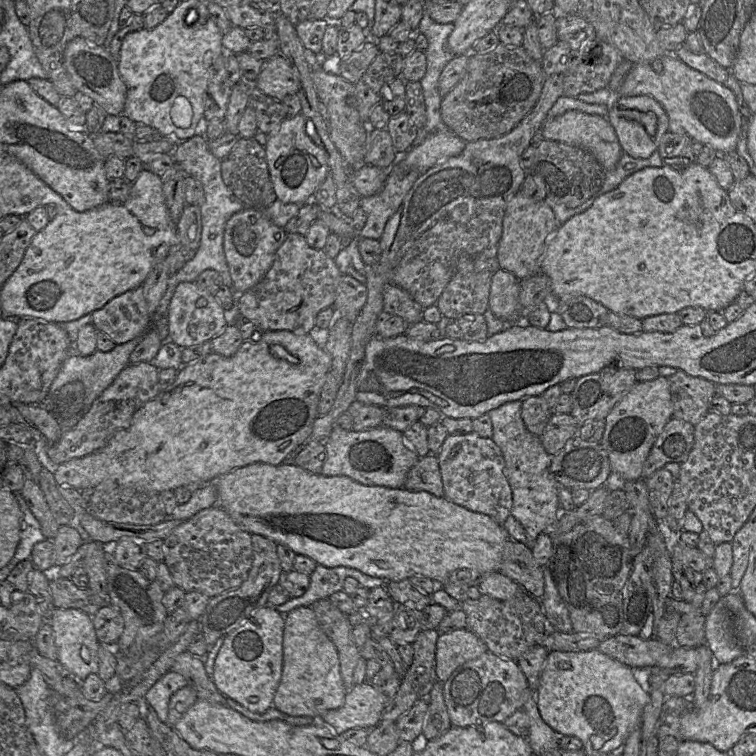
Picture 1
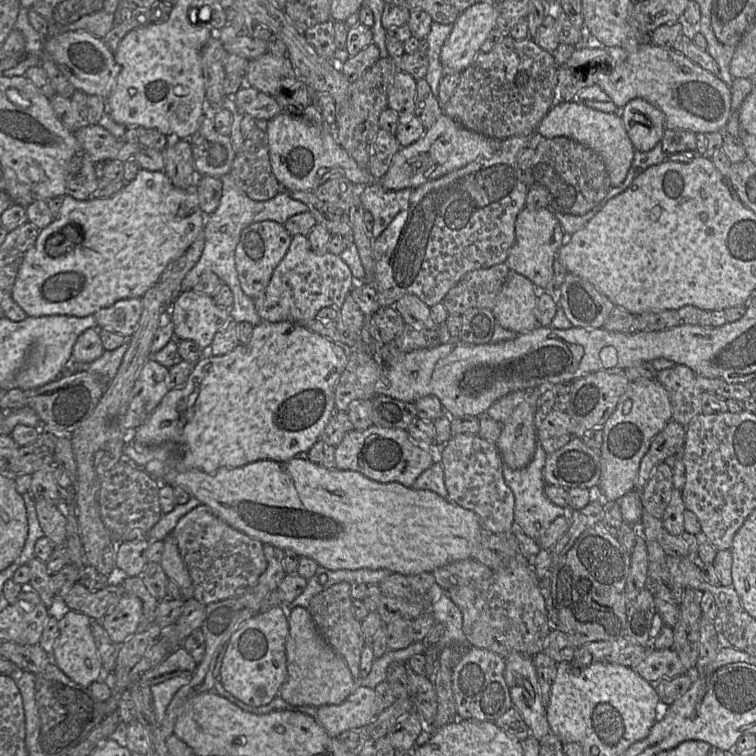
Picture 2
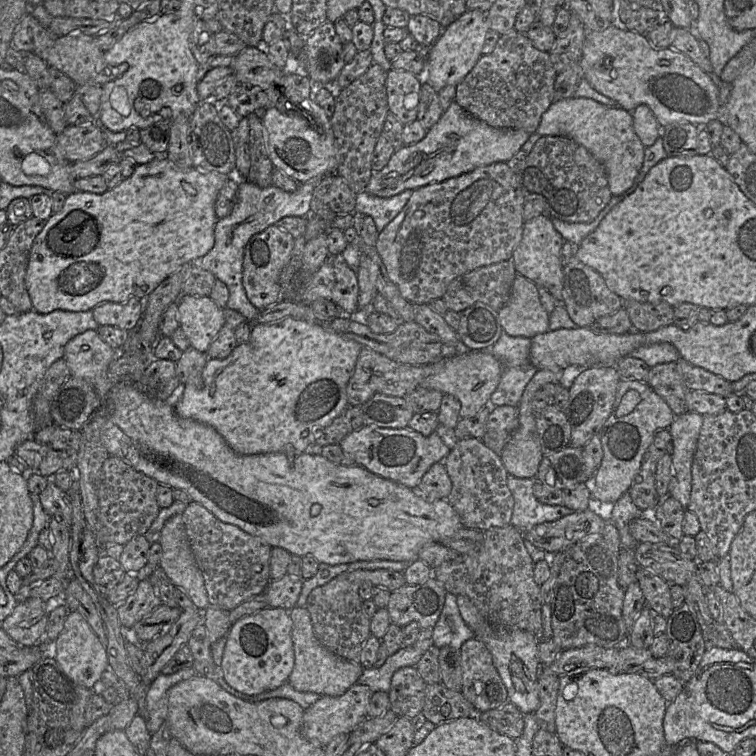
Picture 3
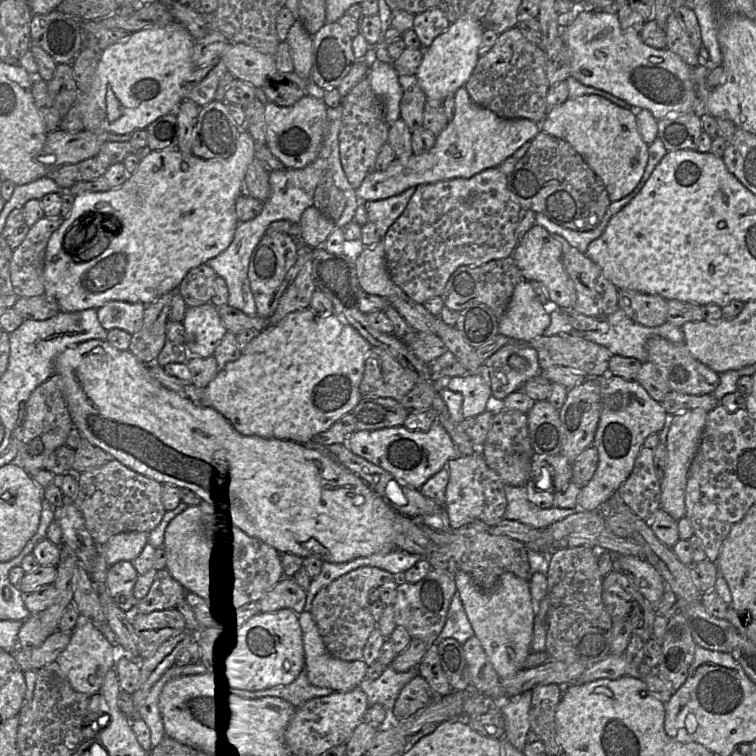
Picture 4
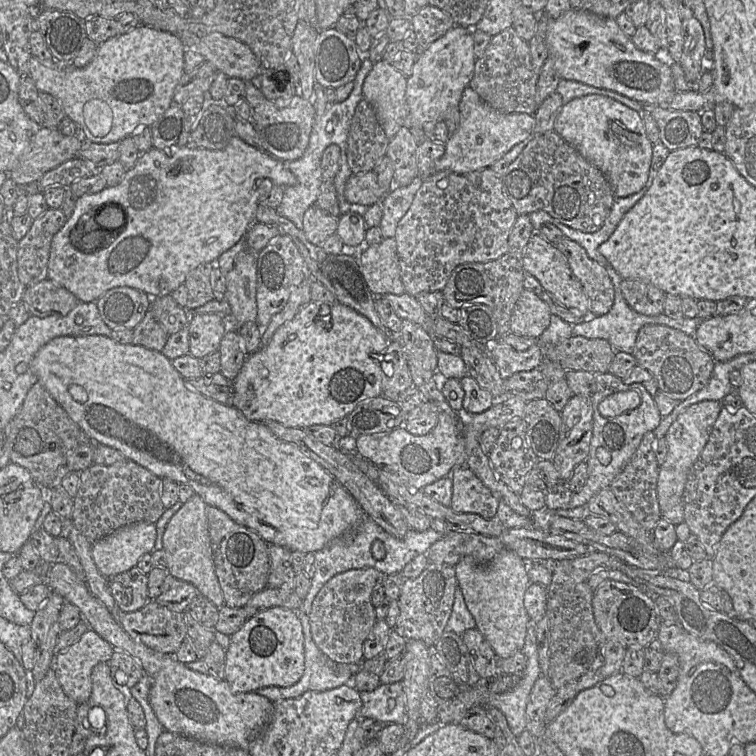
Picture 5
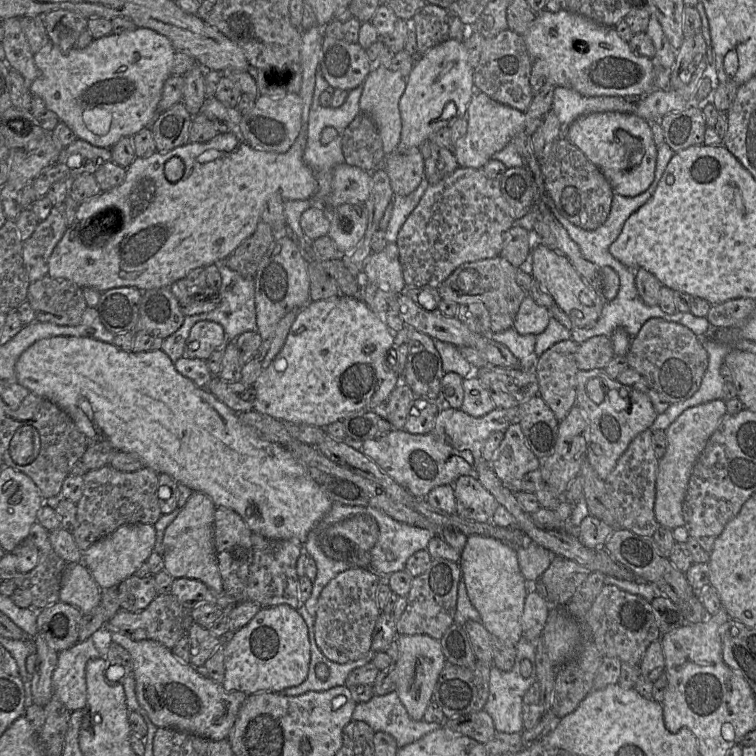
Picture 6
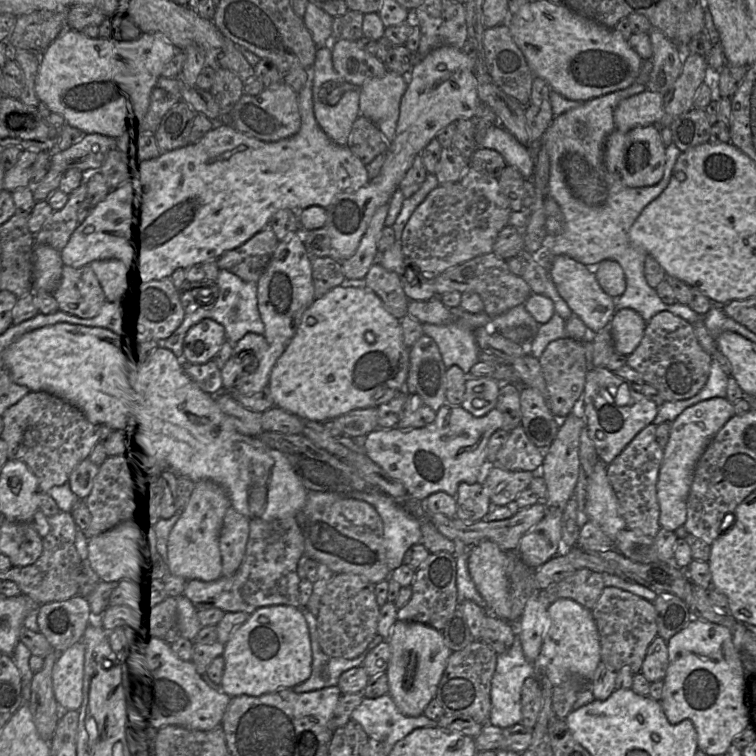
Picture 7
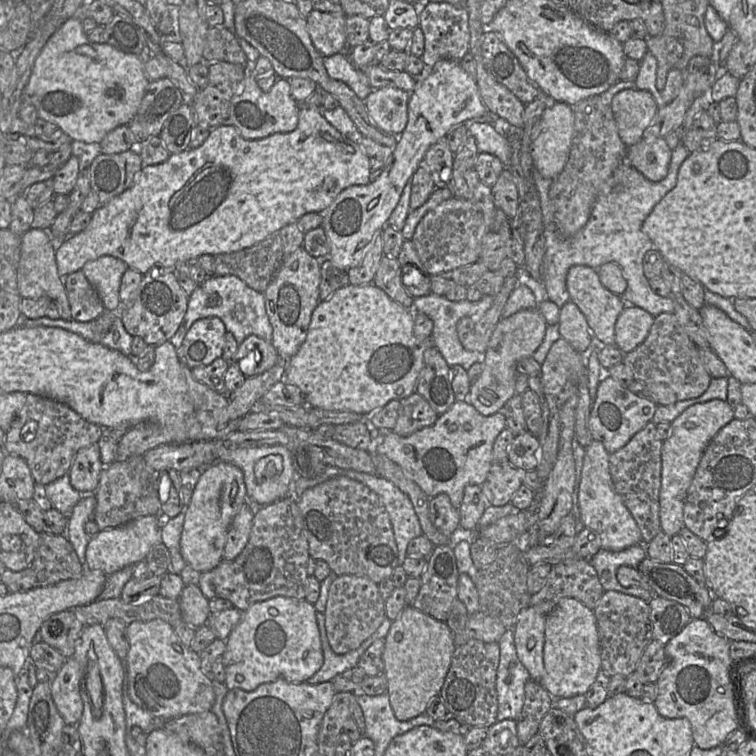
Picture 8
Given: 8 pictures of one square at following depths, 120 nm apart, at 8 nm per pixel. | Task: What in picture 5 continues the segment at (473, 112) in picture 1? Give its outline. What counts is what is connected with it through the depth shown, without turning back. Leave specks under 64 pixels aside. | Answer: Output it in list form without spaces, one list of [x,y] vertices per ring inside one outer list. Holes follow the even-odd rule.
[[[511,26],[491,38],[482,57],[476,60],[468,86],[499,112],[534,115],[539,107],[536,103],[538,78],[539,74],[535,73],[532,66],[529,43]]]

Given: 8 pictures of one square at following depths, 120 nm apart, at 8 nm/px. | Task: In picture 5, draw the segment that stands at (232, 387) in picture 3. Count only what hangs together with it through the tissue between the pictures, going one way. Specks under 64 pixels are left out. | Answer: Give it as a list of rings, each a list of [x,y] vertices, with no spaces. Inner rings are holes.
[[[310,301],[298,311],[292,320],[285,322],[276,330],[266,346],[260,347],[258,351],[250,353],[247,356],[239,373],[233,380],[233,406],[241,411],[248,420],[254,422],[276,421],[286,427],[300,429],[306,429],[312,425],[333,426],[336,421],[347,418],[347,415],[349,415],[359,403],[382,394],[383,371],[376,356],[384,352],[390,340],[391,339],[387,339],[369,319],[346,305],[339,302],[324,303]]]

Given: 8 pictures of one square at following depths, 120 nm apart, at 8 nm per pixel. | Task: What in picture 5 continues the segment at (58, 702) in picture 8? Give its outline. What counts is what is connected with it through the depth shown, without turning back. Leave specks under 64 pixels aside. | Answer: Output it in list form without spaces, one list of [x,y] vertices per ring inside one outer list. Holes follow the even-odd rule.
[[[89,628],[65,651],[56,653],[53,669],[64,693],[78,705],[92,693],[91,675],[96,665],[108,662],[113,646]]]

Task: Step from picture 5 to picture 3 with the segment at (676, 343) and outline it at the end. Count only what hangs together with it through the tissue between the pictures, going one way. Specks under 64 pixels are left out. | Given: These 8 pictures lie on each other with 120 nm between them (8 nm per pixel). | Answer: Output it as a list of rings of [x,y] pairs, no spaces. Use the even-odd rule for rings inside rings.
[[[681,357],[676,361],[676,365],[688,391],[705,391],[724,398],[734,393],[731,382],[703,368],[694,366]]]

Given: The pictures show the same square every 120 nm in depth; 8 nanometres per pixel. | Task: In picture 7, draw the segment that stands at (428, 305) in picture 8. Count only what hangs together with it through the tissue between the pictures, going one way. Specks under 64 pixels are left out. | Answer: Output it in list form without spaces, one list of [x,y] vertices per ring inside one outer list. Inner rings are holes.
[[[450,309],[455,315],[454,321],[446,325],[422,324],[424,334],[431,337],[437,344],[446,370],[452,366],[458,366],[469,375],[470,369],[479,362],[479,352],[474,330],[479,326],[490,326],[491,319],[486,312],[471,314],[462,309]]]

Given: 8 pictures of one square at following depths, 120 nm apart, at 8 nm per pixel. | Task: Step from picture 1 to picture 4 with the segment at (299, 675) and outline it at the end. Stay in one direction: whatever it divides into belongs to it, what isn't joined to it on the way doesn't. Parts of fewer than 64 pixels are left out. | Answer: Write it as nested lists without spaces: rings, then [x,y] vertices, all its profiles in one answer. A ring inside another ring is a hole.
[[[310,611],[298,614],[309,682],[334,692],[347,692],[366,677],[368,665],[363,660],[344,661],[329,653]]]

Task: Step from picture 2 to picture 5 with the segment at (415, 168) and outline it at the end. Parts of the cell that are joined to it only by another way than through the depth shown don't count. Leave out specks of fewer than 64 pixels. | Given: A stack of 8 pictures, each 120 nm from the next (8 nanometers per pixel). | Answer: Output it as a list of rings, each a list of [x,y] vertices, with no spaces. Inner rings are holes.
[[[470,86],[464,89],[458,109],[461,115],[460,127],[445,143],[445,153],[435,162],[435,172],[448,170],[469,173],[489,168],[515,145],[534,135],[534,115],[499,112],[485,103]],[[373,171],[352,174],[346,182],[344,189],[345,199],[350,204],[370,206],[385,196],[379,187]]]

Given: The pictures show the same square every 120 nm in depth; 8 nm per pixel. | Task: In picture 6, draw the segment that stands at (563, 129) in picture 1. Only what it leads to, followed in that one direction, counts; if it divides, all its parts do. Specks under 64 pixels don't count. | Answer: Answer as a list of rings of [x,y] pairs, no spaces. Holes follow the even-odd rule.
[[[597,112],[573,121],[565,137],[580,149],[605,176],[614,193],[635,197],[645,192],[655,177],[657,145],[649,123],[633,113]]]

